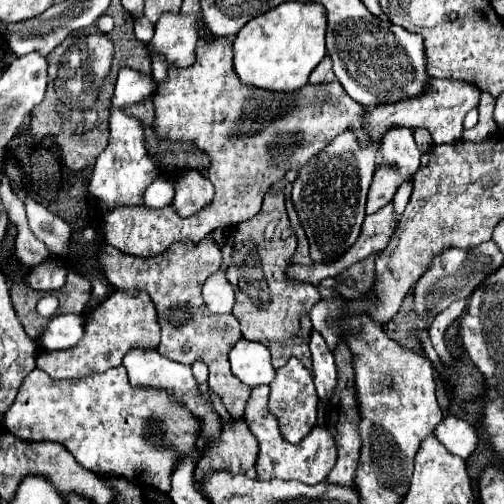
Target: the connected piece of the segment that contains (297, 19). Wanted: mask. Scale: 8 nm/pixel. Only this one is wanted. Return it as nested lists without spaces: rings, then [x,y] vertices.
[[[287,1],[249,21],[233,41],[233,69],[251,87],[293,93],[307,85],[311,71],[325,57],[325,9],[323,5]]]

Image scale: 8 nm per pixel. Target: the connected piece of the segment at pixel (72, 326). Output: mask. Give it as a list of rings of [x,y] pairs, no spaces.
[[[55,315],[43,329],[39,341],[43,345],[43,351],[71,349],[75,347],[75,343],[83,339],[83,333],[85,333],[85,319],[81,315]]]

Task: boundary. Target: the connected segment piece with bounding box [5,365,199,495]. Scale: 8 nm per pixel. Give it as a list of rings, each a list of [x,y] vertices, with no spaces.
[[[123,365],[105,373],[91,373],[81,379],[51,379],[41,369],[31,371],[11,409],[5,413],[5,427],[9,433],[23,441],[55,441],[61,443],[69,453],[89,471],[103,477],[121,477],[135,483],[141,489],[157,489],[163,495],[171,491],[171,469],[179,461],[179,453],[195,449],[195,433],[199,433],[199,421],[175,405],[167,393],[155,393],[155,389],[135,389],[127,381],[127,369]]]

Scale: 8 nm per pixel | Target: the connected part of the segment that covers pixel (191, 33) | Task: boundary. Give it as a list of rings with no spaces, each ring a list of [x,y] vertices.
[[[165,13],[155,25],[151,51],[159,53],[169,67],[185,69],[195,63],[197,41],[199,29],[193,17],[183,17],[181,13]]]

